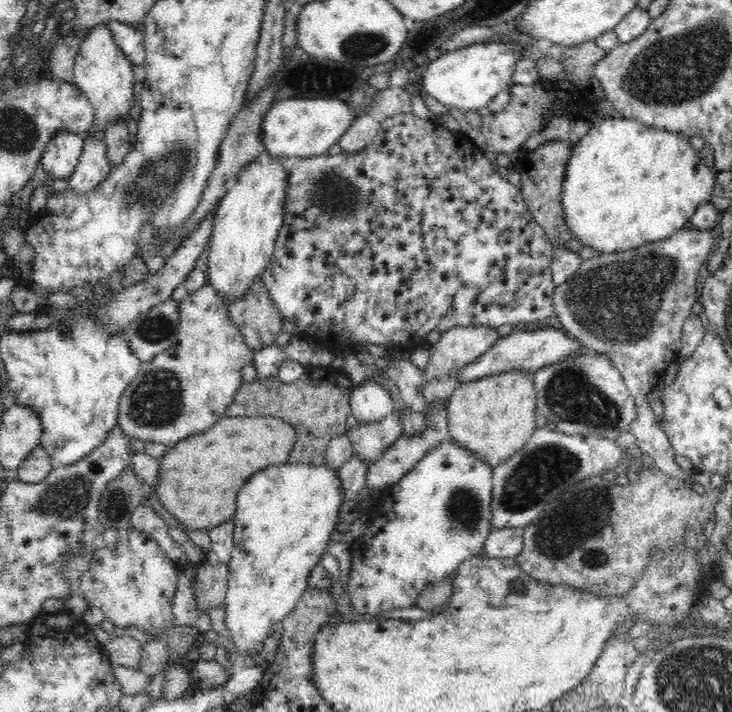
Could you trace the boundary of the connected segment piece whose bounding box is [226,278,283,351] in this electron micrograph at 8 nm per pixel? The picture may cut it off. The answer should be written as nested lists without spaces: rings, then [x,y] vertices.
[[[262,278],[249,285],[248,292],[238,300],[226,302],[232,322],[244,335],[246,345],[255,351],[268,348],[282,328],[282,315],[269,297]]]

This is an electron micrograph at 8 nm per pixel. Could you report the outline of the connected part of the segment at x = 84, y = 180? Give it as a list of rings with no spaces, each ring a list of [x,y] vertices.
[[[87,135],[77,167],[69,176],[69,187],[76,193],[85,193],[96,188],[111,169],[106,152],[107,146],[104,141]]]

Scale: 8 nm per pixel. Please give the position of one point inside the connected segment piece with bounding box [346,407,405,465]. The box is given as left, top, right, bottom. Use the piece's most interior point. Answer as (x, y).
(369, 441)

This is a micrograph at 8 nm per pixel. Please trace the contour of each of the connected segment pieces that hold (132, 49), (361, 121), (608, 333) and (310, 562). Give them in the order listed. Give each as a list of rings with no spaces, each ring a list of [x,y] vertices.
[[[118,21],[107,23],[108,30],[122,52],[133,65],[142,65],[145,59],[145,35],[141,27],[130,27]]]
[[[360,114],[338,140],[341,150],[346,153],[364,150],[376,138],[380,125],[372,116]]]
[[[682,229],[666,240],[645,243],[636,249],[613,254],[598,254],[584,261],[574,278],[556,287],[553,296],[555,314],[562,323],[563,330],[570,336],[575,336],[586,350],[608,357],[612,361],[612,366],[616,367],[622,375],[638,410],[638,416],[630,426],[638,450],[650,455],[658,470],[686,483],[690,488],[693,486],[692,473],[688,474],[674,461],[675,450],[672,448],[670,439],[661,429],[660,419],[654,415],[648,405],[646,394],[653,390],[654,384],[662,378],[663,370],[678,359],[678,354],[683,347],[680,341],[683,333],[682,326],[686,318],[698,307],[701,278],[714,248],[714,242],[716,242],[716,234],[713,230]]]
[[[288,462],[282,465],[272,465],[258,472],[255,472],[240,488],[240,493],[238,494],[236,500],[236,510],[234,518],[232,519],[235,524],[233,532],[233,549],[231,552],[230,562],[227,564],[229,566],[229,579],[227,582],[228,590],[225,596],[225,618],[224,622],[227,628],[227,633],[229,634],[230,640],[234,643],[234,652],[238,654],[238,658],[246,658],[248,654],[256,655],[260,654],[262,650],[262,644],[264,640],[272,633],[272,626],[277,626],[277,623],[284,620],[294,607],[296,603],[300,600],[304,591],[309,585],[308,577],[310,576],[312,568],[320,564],[321,552],[324,548],[328,547],[328,543],[333,539],[334,536],[339,535],[339,529],[337,527],[338,520],[340,520],[340,506],[344,506],[344,493],[342,493],[342,487],[340,484],[338,470],[332,470],[325,466],[325,463],[320,465],[312,464],[290,464]]]

